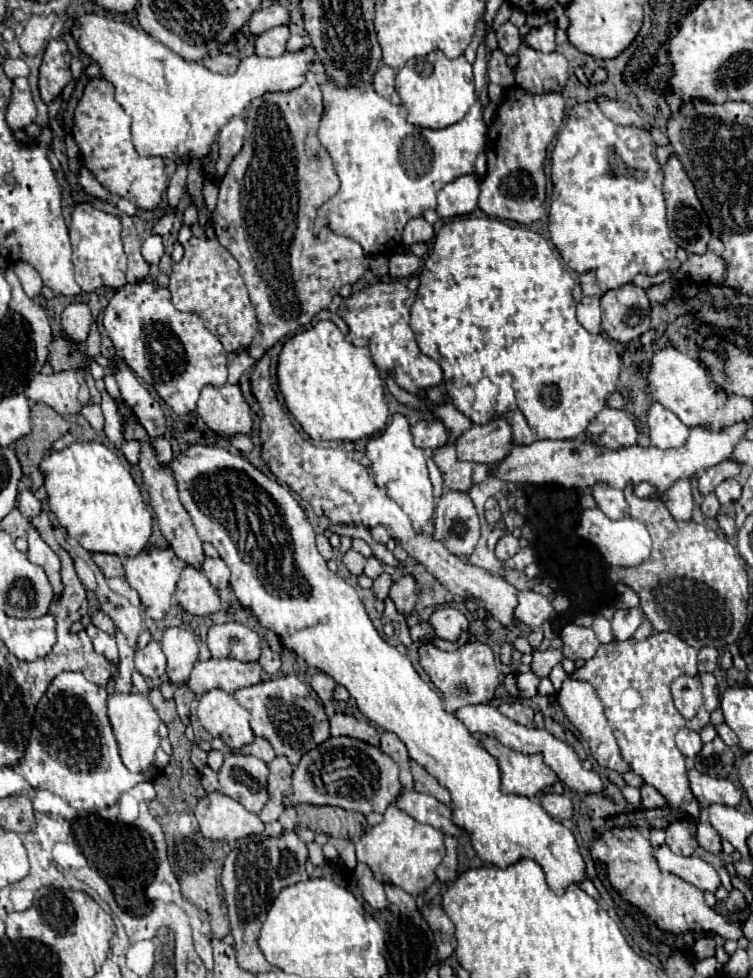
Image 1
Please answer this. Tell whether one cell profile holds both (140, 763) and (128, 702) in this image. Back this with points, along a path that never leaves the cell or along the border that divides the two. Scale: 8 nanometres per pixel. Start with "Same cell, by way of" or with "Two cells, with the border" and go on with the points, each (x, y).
Same cell, by way of (140, 733)

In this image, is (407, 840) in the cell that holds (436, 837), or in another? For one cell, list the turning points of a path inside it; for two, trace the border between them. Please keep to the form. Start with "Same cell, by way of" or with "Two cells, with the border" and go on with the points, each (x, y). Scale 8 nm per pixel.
Same cell, by way of (421, 844)

